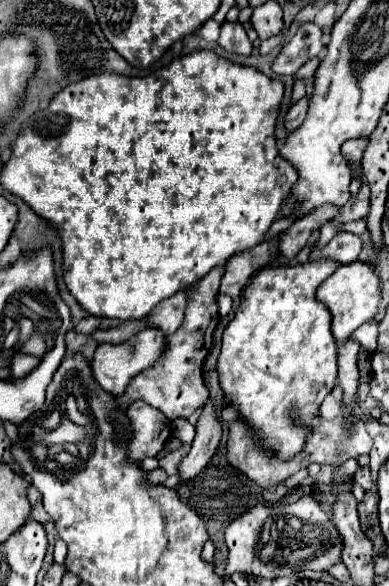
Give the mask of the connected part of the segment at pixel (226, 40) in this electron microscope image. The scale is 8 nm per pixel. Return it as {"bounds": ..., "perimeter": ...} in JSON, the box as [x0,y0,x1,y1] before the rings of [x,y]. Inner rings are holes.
{"bounds":[218,21,252,55],"perimeter":[[[226,21],[222,25],[218,45],[222,49],[226,49],[228,53],[238,53],[238,55],[250,55],[250,51],[252,51],[252,43],[250,43],[244,27],[238,21],[236,23]]]}

